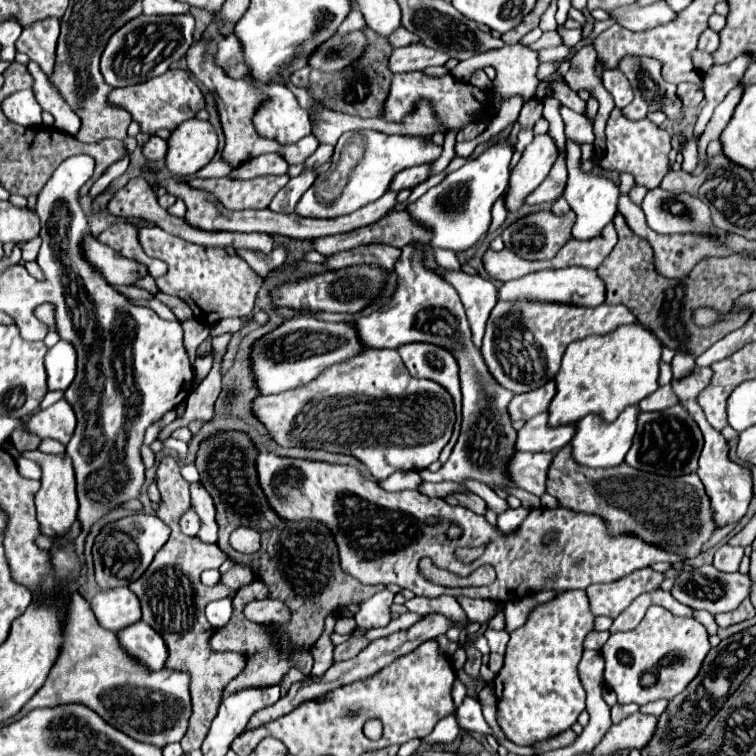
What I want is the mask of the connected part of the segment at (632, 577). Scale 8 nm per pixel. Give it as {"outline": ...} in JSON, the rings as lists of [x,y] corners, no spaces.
{"outline":[[[642,568],[640,572],[632,572],[626,578],[618,578],[608,584],[592,584],[586,588],[586,594],[590,598],[590,610],[596,616],[616,618],[630,606],[636,596],[656,590],[662,580],[662,574],[650,568]]]}

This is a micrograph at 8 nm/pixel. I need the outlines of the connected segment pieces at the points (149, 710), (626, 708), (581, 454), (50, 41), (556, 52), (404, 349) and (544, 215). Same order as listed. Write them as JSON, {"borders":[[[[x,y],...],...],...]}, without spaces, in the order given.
{"borders":[[[[74,592],[64,624],[66,640],[56,664],[50,670],[50,682],[44,682],[38,694],[32,696],[30,702],[26,702],[22,710],[6,722],[20,720],[34,708],[84,704],[110,726],[122,730],[134,740],[150,742],[160,748],[164,748],[168,742],[180,742],[188,730],[188,720],[192,714],[188,690],[190,674],[168,668],[162,668],[158,672],[148,670],[120,646],[114,632],[100,626],[98,636],[88,634],[88,630],[94,626],[98,626],[98,622],[88,602],[78,592]]],[[[619,703],[615,704],[611,707],[611,720],[614,724],[617,724],[622,719],[628,717],[630,714],[633,714],[639,710],[637,704],[625,704],[619,705]]],[[[628,406],[628,410],[624,410],[616,418],[616,422],[604,422],[598,414],[588,414],[586,418],[582,418],[578,422],[578,432],[570,442],[574,448],[576,462],[582,466],[590,466],[590,468],[610,468],[610,466],[622,464],[626,452],[632,446],[638,414],[640,414],[638,406]]],[[[46,18],[22,30],[16,50],[24,52],[32,62],[36,62],[46,74],[52,72],[56,40],[60,34],[60,22],[56,18]]],[[[556,46],[556,48],[542,48],[538,50],[538,60],[540,62],[558,62],[562,58],[566,58],[566,54],[570,52],[568,46]]],[[[408,344],[400,346],[398,354],[408,368],[408,372],[416,378],[428,378],[444,386],[452,394],[456,422],[453,433],[448,444],[443,448],[439,461],[444,464],[448,460],[460,435],[462,422],[462,394],[460,391],[460,380],[458,380],[458,366],[452,354],[448,350],[432,346],[432,344]]],[[[550,210],[534,212],[524,218],[518,218],[510,226],[506,226],[502,232],[502,240],[508,250],[512,250],[516,256],[520,256],[524,260],[548,260],[548,258],[554,258],[558,254],[558,250],[570,240],[570,230],[574,226],[574,220],[576,220],[576,216],[572,214],[572,210],[566,212],[564,216],[556,216]]]]}

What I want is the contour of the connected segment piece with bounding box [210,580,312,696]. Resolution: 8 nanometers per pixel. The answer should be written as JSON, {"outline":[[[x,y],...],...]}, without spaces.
{"outline":[[[254,580],[252,584],[240,588],[240,590],[236,592],[236,596],[232,598],[232,608],[234,608],[234,612],[232,612],[230,622],[228,622],[224,628],[216,630],[216,634],[214,634],[212,640],[210,640],[210,644],[212,644],[214,650],[222,650],[222,652],[228,652],[228,650],[230,650],[230,652],[240,652],[240,654],[244,654],[244,650],[246,650],[246,668],[244,668],[244,672],[242,672],[240,676],[236,676],[236,678],[226,686],[224,696],[226,696],[226,694],[234,694],[236,690],[242,690],[242,688],[280,684],[280,680],[286,676],[286,672],[288,672],[292,666],[296,666],[298,670],[302,670],[304,676],[308,676],[310,670],[312,670],[312,654],[310,654],[310,652],[298,650],[298,652],[294,652],[292,656],[286,658],[286,652],[274,642],[274,640],[276,640],[276,634],[278,634],[276,626],[256,624],[256,622],[250,622],[250,620],[244,616],[242,610],[244,610],[244,606],[246,606],[248,602],[252,602],[252,600],[262,600],[262,598],[266,598],[266,596],[268,596],[268,590],[266,590],[264,582],[260,582],[260,580]]]}

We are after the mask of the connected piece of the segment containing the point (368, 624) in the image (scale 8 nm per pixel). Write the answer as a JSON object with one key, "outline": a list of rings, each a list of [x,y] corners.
{"outline":[[[382,590],[374,594],[370,600],[360,605],[359,612],[354,616],[357,626],[360,628],[378,628],[386,626],[390,620],[390,606],[393,603],[395,594],[389,590]]]}

